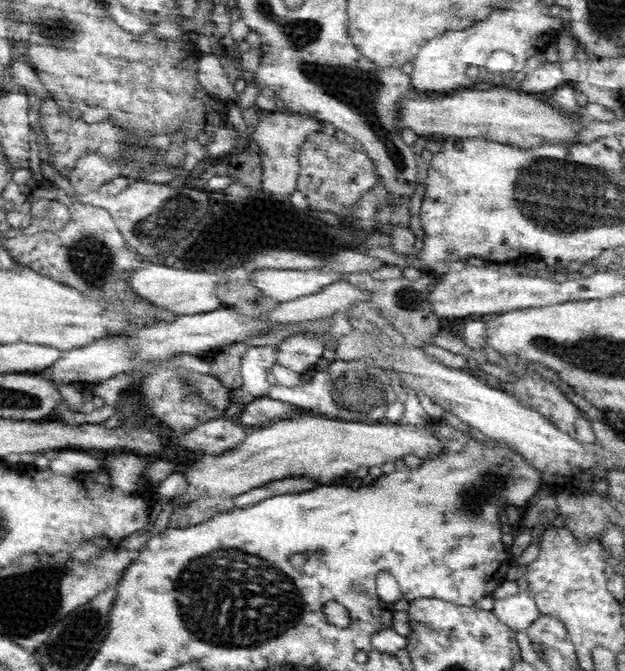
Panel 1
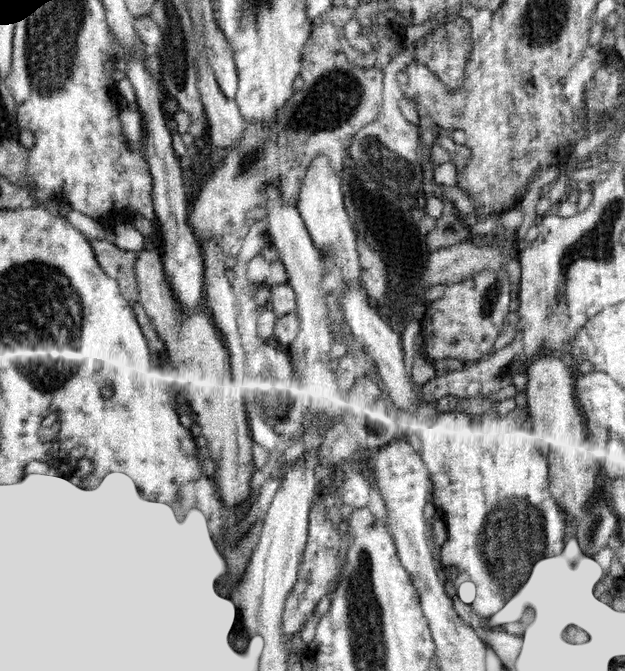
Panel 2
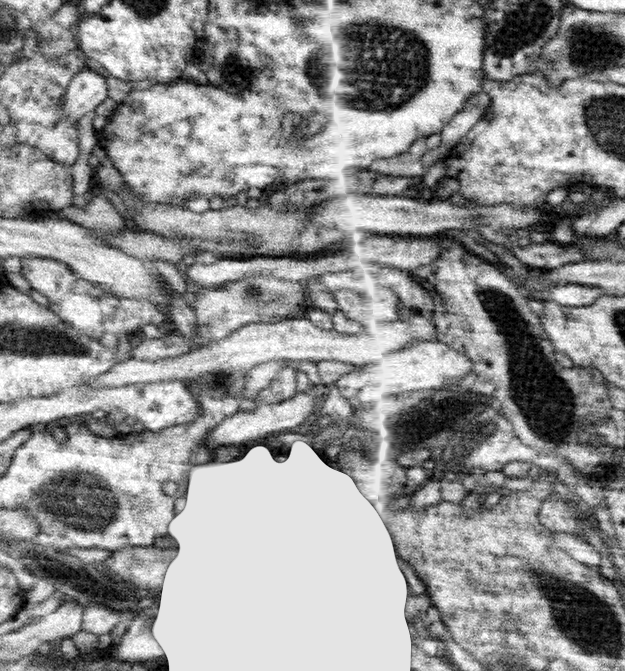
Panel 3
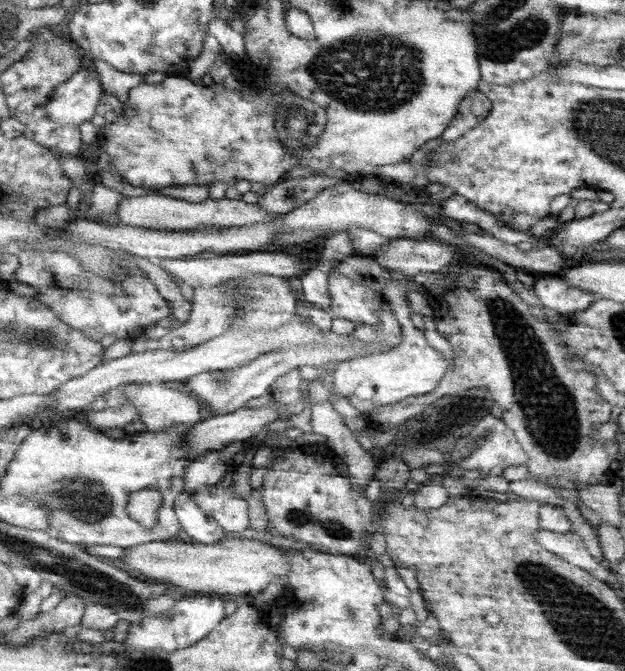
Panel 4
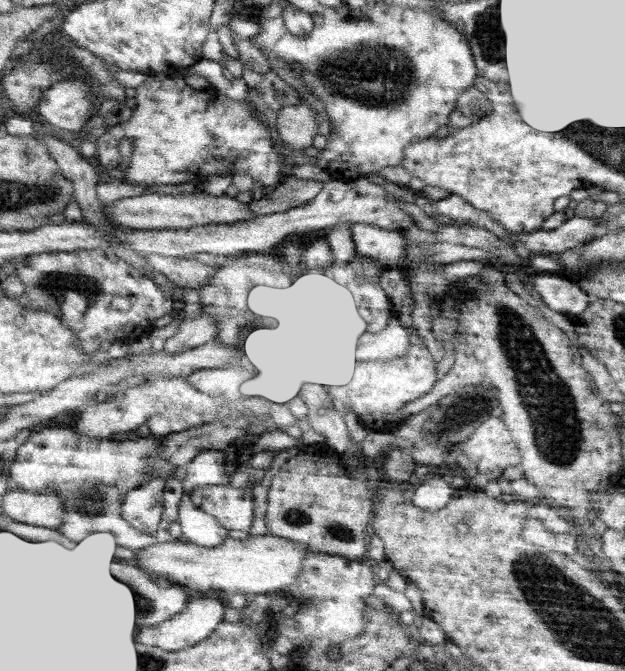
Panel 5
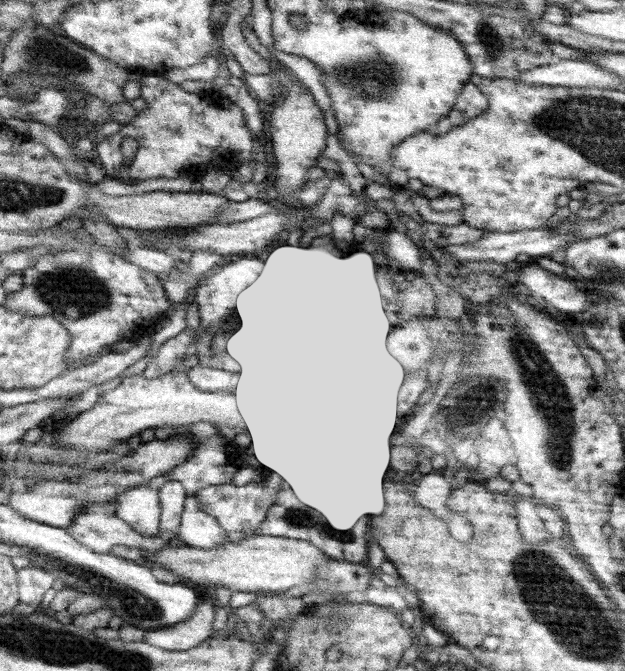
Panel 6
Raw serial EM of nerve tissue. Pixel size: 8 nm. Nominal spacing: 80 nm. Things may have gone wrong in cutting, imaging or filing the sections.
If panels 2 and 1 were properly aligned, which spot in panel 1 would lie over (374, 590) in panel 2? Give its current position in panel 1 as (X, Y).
(573, 340)

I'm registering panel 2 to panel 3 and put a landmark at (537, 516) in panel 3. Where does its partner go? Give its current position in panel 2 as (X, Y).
(452, 83)

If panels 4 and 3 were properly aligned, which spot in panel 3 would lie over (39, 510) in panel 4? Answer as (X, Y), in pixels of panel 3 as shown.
(39, 514)

